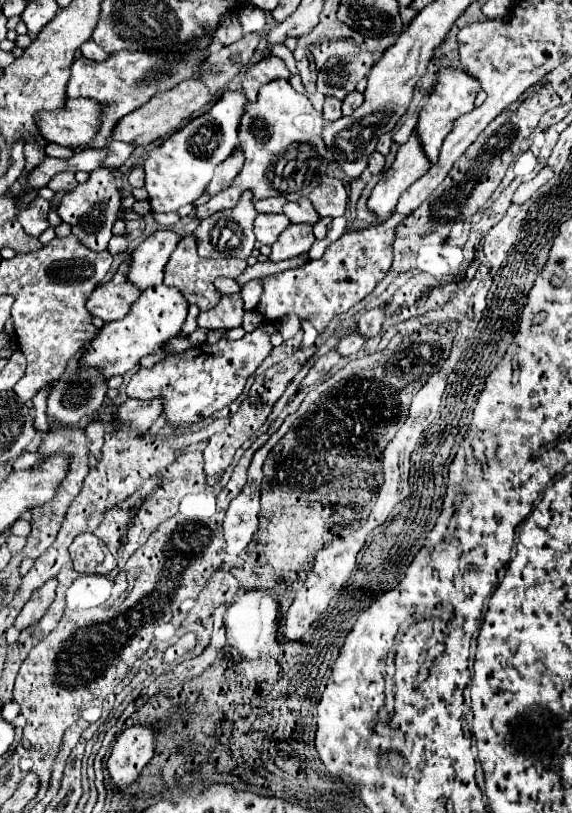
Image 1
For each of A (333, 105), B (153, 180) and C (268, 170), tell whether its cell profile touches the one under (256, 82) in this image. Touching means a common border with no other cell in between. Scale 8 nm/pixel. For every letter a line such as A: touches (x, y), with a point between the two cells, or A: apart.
A: apart
B: touches (244, 95)
C: touches (266, 84)

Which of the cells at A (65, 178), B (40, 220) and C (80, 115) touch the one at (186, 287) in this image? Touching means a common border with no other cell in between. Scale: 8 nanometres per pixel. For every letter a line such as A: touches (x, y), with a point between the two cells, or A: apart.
A: apart
B: apart
C: apart

